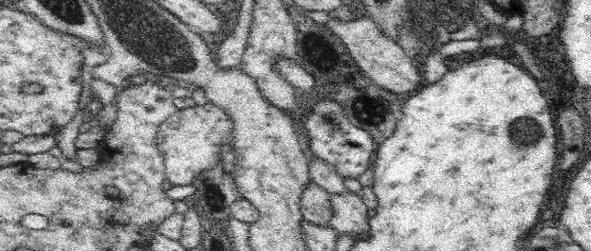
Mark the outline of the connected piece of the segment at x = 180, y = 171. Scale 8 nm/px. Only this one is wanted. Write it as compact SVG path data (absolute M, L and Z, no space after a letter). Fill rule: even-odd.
M209 99L205 105L197 104L195 107L177 109L175 114L169 114L155 133L156 148L164 159L166 180L173 186L191 185L199 174L215 169L222 159L221 149L233 143L234 127L233 118L229 116L229 112Z

